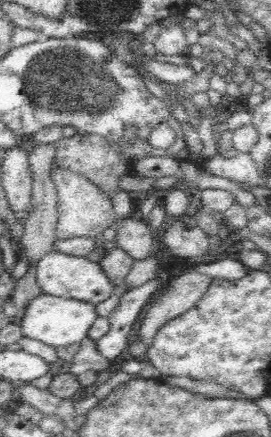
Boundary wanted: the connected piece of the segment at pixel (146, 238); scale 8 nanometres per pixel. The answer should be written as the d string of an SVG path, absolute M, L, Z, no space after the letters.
M127 217L119 225L115 240L117 246L133 260L144 259L152 253L154 237L143 220Z

